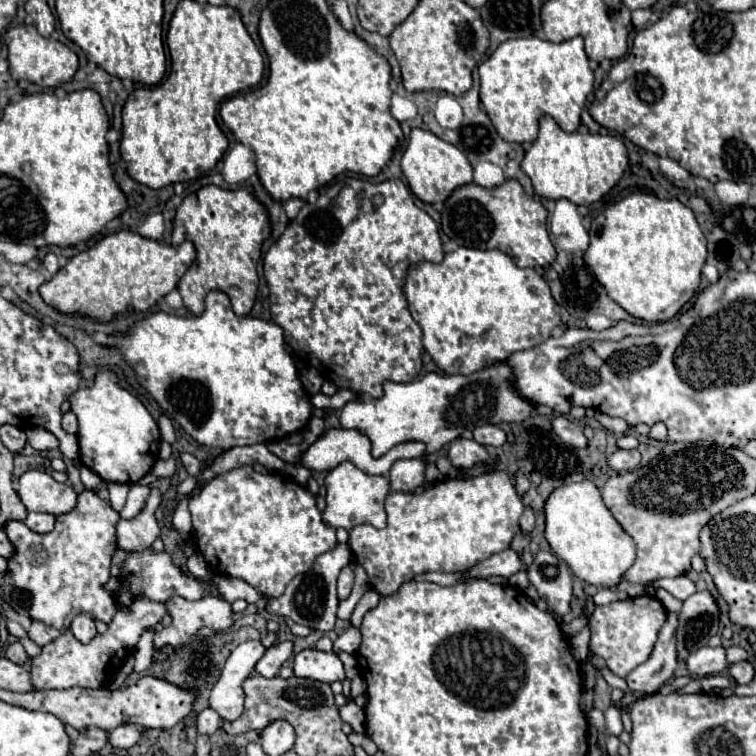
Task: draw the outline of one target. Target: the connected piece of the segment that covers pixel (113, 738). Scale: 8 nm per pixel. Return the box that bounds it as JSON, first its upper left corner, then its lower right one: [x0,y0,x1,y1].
[110,724,144,748]

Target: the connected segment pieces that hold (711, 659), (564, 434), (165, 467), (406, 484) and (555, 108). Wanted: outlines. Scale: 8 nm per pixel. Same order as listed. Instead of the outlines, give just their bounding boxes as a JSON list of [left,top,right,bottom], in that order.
[[686,646,726,676],[552,416,588,448],[151,454,176,478],[390,458,424,492],[478,36,594,144]]

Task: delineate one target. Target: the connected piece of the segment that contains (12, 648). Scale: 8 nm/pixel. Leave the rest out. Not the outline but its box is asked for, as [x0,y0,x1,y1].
[6,642,28,664]

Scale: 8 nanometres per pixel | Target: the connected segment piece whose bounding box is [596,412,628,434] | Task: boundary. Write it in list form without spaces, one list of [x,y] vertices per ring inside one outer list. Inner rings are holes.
[[[596,412],[596,420],[598,420],[606,430],[610,430],[610,432],[614,432],[614,434],[624,434],[624,432],[626,432],[626,426],[628,426],[622,418],[612,418],[612,416],[606,416],[606,414],[602,414],[602,412]]]

